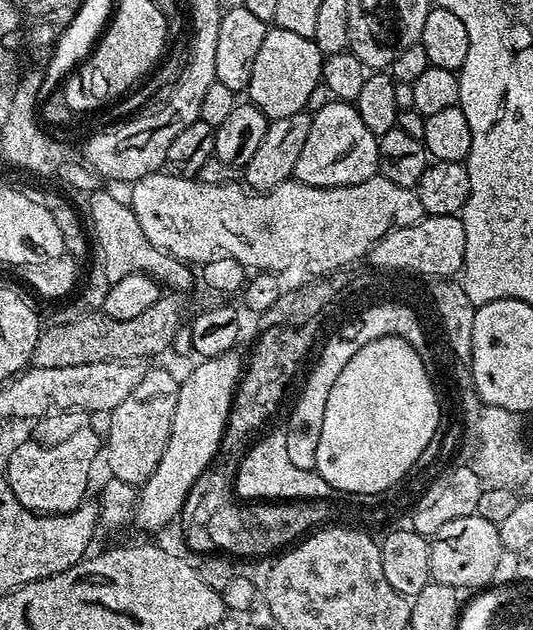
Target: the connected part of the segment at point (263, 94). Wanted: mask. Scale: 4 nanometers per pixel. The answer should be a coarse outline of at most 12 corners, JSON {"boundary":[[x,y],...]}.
{"boundary":[[268,29],[246,97],[269,120],[320,89],[314,38]]}

